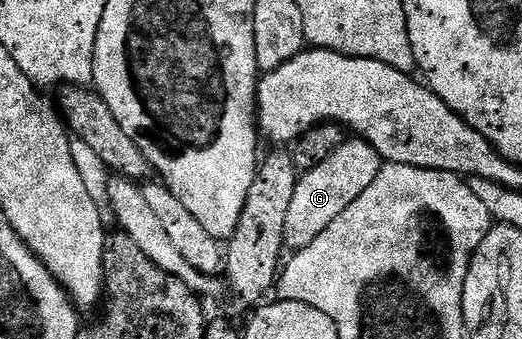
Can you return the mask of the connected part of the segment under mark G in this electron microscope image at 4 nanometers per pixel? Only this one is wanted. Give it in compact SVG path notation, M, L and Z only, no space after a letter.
M349 139L325 163L317 163L317 167L306 170L297 183L297 191L293 191L293 200L285 219L284 246L288 250L298 251L309 247L313 239L323 236L326 229L331 228L334 221L339 220L341 211L373 183L384 172L385 162L371 144L362 139Z

